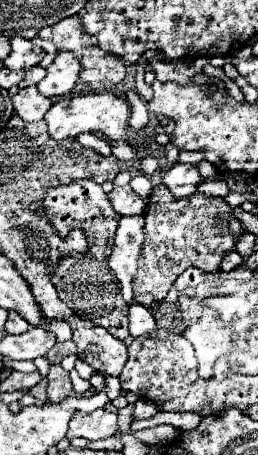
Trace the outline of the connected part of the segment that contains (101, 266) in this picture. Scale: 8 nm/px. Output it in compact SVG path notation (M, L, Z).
M74 180L72 184L58 186L44 194L44 198L40 200L40 208L44 208L46 220L58 234L68 234L74 228L82 228L88 240L88 252L62 258L56 272L52 274L50 280L54 282L58 296L74 310L74 314L106 328L114 338L124 340L130 334L128 304L122 300L120 282L108 266L120 214L110 206L108 194L102 190L100 184L92 180Z

